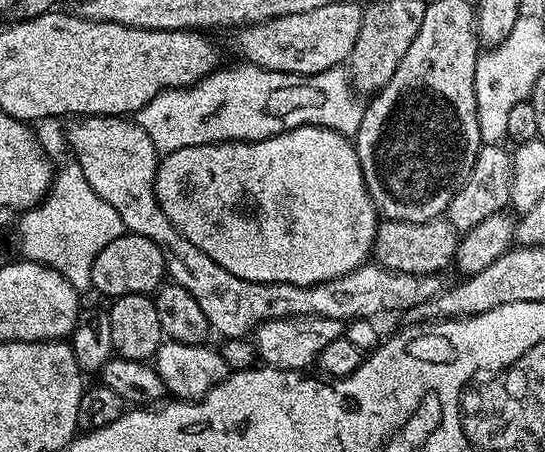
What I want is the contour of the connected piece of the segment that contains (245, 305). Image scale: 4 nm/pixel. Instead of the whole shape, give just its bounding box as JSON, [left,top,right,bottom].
[67,116,441,339]

